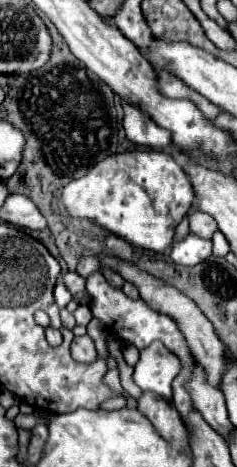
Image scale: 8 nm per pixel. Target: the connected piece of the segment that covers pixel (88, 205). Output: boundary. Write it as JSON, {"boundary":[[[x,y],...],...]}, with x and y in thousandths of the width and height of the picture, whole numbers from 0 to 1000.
{"boundary":[[[527,323],[443,336],[392,362],[266,405],[266,435],[308,465],[384,469],[544,520],[688,542],[722,529],[738,486],[823,426],[772,358],[679,323]]]}

